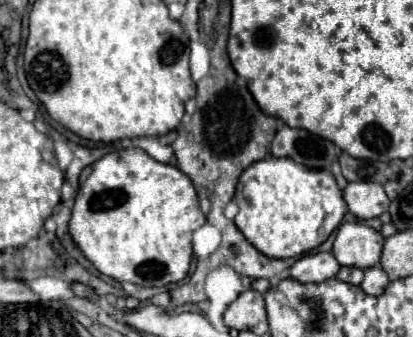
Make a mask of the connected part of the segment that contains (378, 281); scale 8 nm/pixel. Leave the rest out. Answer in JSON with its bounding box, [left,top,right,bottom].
[361,264,389,296]

